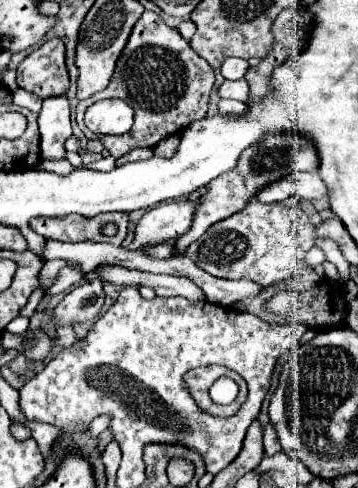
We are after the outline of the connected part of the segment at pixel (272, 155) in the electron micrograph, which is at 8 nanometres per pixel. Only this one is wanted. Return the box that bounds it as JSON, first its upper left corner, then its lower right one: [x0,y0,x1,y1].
[176,136,318,252]

